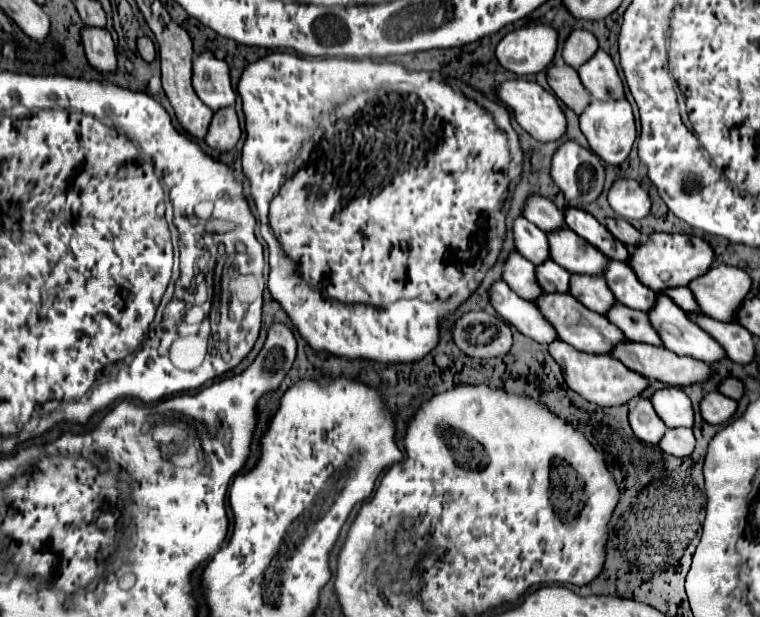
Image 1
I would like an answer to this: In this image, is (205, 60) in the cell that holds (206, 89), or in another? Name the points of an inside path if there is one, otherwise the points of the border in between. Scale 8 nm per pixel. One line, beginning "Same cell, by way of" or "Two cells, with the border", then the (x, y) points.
Same cell, by way of (201, 75)

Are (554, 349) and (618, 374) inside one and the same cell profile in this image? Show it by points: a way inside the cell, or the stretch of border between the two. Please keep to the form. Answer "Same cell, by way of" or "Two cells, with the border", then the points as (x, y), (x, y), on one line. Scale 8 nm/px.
Same cell, by way of (585, 372)

